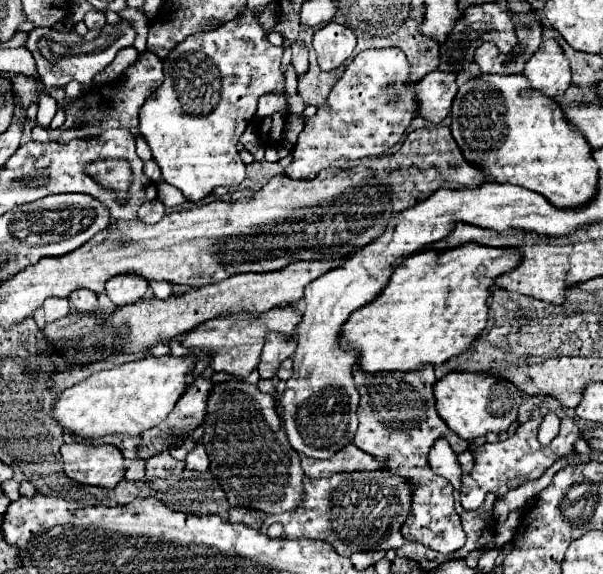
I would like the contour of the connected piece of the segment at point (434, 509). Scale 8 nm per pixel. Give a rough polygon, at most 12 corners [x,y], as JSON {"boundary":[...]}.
{"boundary":[[433,367],[393,381],[363,375],[355,445],[407,477],[405,539],[465,545],[451,483],[427,465],[437,437],[469,443],[439,417]]}

